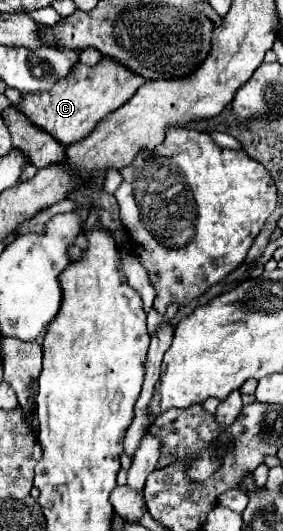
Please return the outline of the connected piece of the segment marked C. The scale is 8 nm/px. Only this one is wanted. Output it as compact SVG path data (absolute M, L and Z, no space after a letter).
M104 57L98 65L88 67L78 63L68 77L62 77L52 85L50 91L40 93L24 93L20 105L16 109L24 113L32 125L44 129L50 133L60 145L68 147L92 133L96 123L104 119L108 113L116 111L124 101L128 101L138 87L144 85L144 79L132 73L130 69L124 69L124 65L118 65L114 59Z

